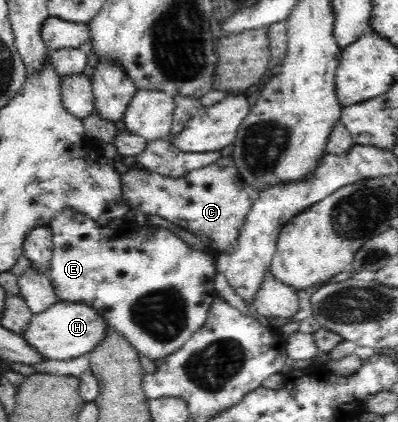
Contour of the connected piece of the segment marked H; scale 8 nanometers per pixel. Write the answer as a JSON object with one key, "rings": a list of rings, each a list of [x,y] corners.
{"rings":[[[57,301],[43,312],[31,315],[23,337],[44,358],[69,360],[89,354],[105,338],[108,330],[104,317],[88,304]]]}

